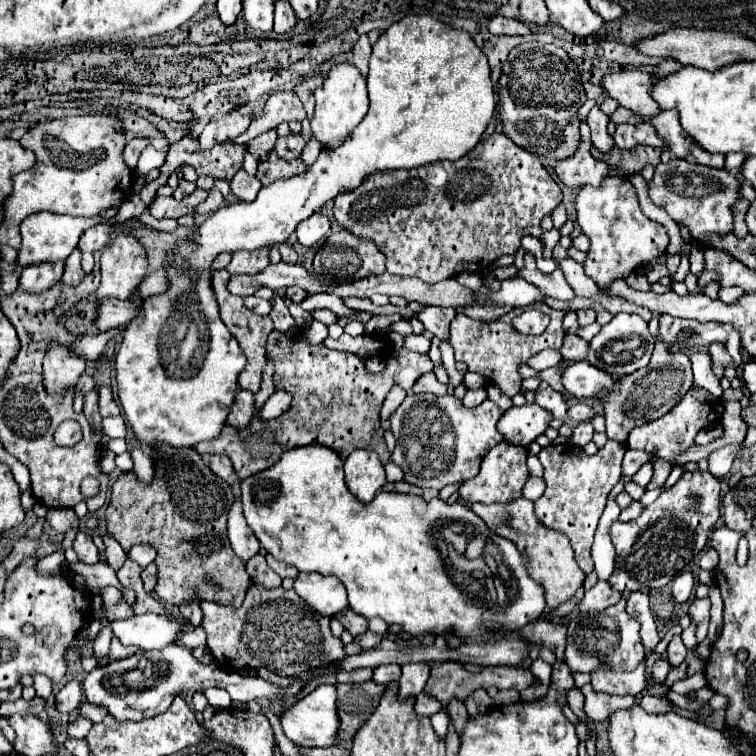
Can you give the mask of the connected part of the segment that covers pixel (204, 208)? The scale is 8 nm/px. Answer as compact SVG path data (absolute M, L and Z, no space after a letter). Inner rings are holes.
M210 189L210 191L208 191L208 197L198 205L196 213L198 213L198 215L212 215L214 211L218 211L218 209L222 207L222 203L224 203L222 193L220 193L218 189Z

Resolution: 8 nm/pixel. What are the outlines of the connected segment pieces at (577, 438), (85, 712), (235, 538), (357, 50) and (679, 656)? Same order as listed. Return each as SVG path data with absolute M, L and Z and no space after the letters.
M578 423L572 433L572 443L578 447L584 447L586 443L592 441L592 435L594 435L594 429L590 423Z
M84 702L80 705L79 717L86 717L93 723L99 723L108 715L108 711L103 707L92 705L88 702Z
M237 479L232 486L235 499L232 509L228 513L228 539L230 539L230 545L232 545L234 553L240 559L248 561L250 557L254 557L260 551L260 543L256 541L256 537L254 537L252 529L248 527L248 523L244 519L244 513L242 513L240 483Z
M362 35L362 37L358 39L358 43L354 45L354 51L352 51L352 63L358 67L358 71L360 71L362 75L368 75L368 59L370 59L370 51L372 51L370 41L368 41L366 35Z
M674 635L672 637L672 641L668 643L668 661L670 661L670 665L674 665L674 667L678 667L682 661L684 661L684 657L686 657L686 647L682 645L682 637L680 635Z

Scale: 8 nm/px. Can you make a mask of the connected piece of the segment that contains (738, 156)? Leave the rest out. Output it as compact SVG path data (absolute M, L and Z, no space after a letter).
M730 153L730 155L726 155L726 169L740 171L742 165L744 165L744 161L746 161L746 157L748 155L744 155L744 153Z

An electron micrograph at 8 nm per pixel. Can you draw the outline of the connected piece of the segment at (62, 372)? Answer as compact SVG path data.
M50 345L44 357L44 387L48 395L64 397L70 389L76 389L78 379L86 369L86 361L70 357L64 345Z

